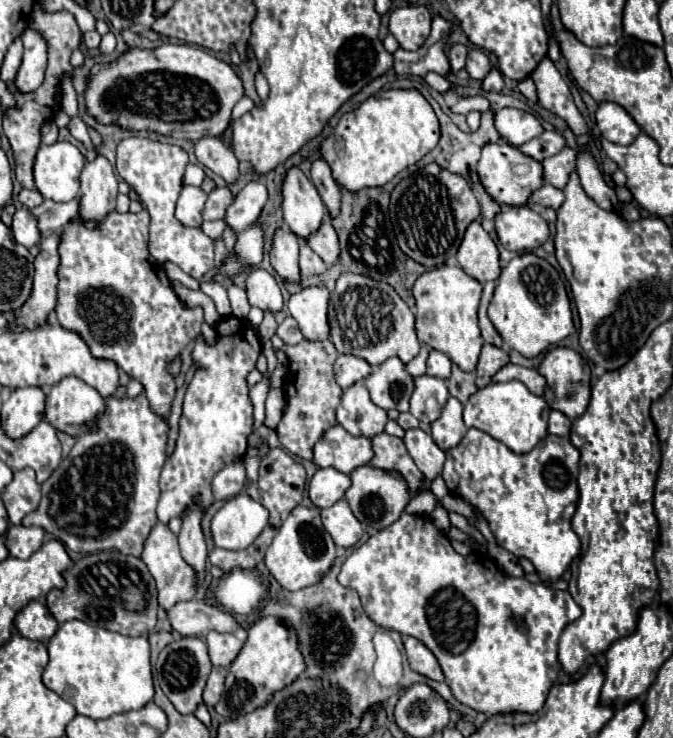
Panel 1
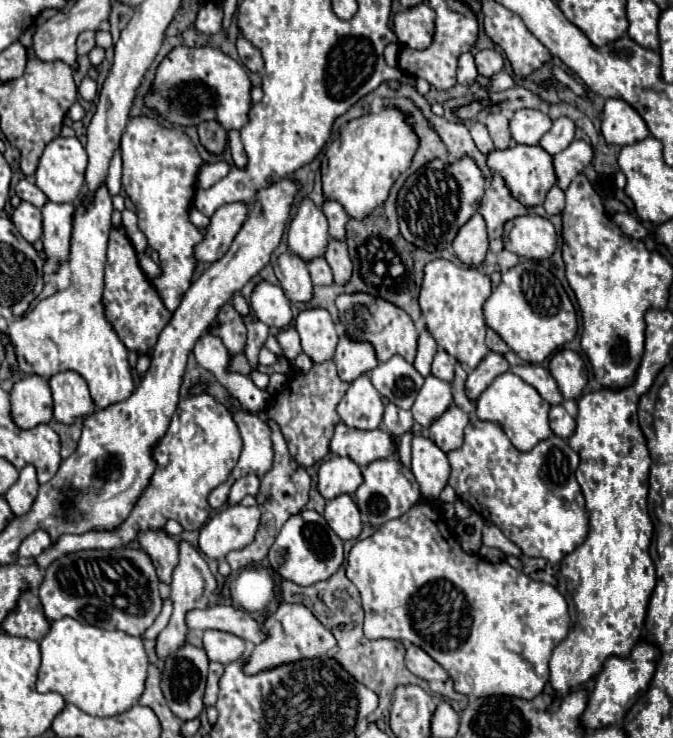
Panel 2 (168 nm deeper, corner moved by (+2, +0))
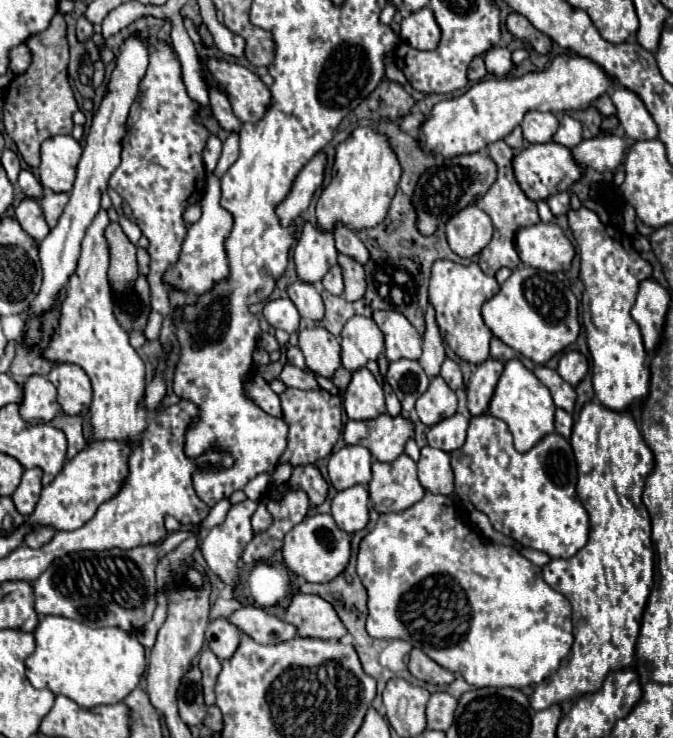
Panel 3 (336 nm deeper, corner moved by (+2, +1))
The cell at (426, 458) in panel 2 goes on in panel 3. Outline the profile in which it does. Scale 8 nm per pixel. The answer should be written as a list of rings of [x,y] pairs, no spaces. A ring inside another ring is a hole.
[[[427,445],[421,449],[417,469],[419,469],[419,483],[423,485],[423,489],[437,495],[453,493],[453,471],[449,465],[449,453]]]

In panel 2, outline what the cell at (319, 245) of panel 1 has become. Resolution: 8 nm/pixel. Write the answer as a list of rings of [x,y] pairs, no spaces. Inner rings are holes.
[[[331,240],[329,248],[325,252],[325,260],[329,262],[329,266],[335,274],[335,284],[339,284],[339,286],[347,284],[349,276],[353,272],[353,264],[351,264],[351,258],[349,258],[347,244],[339,242],[339,240]]]

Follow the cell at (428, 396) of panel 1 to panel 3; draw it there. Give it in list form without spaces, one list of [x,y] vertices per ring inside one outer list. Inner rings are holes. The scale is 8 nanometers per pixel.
[[[437,375],[431,379],[429,389],[417,399],[415,411],[423,425],[435,425],[437,421],[455,415],[457,395],[455,391]]]

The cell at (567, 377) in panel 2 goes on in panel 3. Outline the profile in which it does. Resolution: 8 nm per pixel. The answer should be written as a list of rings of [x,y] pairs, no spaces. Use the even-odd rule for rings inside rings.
[[[569,351],[559,359],[557,373],[565,383],[569,383],[571,387],[577,387],[577,383],[587,375],[587,369],[589,369],[587,359],[579,351]]]

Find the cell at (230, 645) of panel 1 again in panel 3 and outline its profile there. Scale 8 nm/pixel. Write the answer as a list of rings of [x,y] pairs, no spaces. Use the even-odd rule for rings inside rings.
[[[221,617],[221,619],[215,619],[209,623],[209,627],[205,631],[205,641],[207,641],[209,649],[221,661],[225,661],[225,659],[231,659],[233,653],[237,651],[239,641],[241,641],[241,633],[225,617]]]

